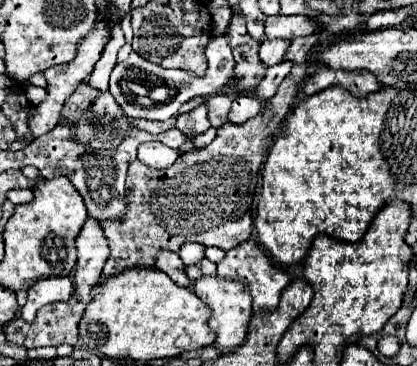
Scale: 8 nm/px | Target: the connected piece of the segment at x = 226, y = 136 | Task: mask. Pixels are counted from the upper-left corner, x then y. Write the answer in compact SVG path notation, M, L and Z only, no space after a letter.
M320 32L290 42L284 60L292 62L290 74L276 88L276 94L264 102L264 108L246 124L224 124L218 136L206 148L194 148L182 154L170 168L154 170L134 160L126 178L126 210L120 220L104 220L104 234L110 236L110 260L104 266L106 276L116 276L128 268L152 268L156 252L178 252L184 242L216 246L230 250L252 234L252 204L260 164L266 158L270 140L280 130L280 122L290 112L296 94L304 82L306 54L316 46Z

